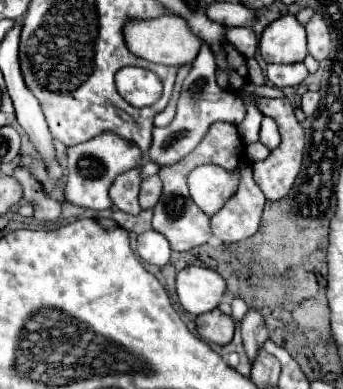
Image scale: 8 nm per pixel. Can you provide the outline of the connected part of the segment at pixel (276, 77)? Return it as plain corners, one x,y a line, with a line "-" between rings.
293,63
293,65
267,65
267,79
275,87
295,87
305,81
309,75
303,63

